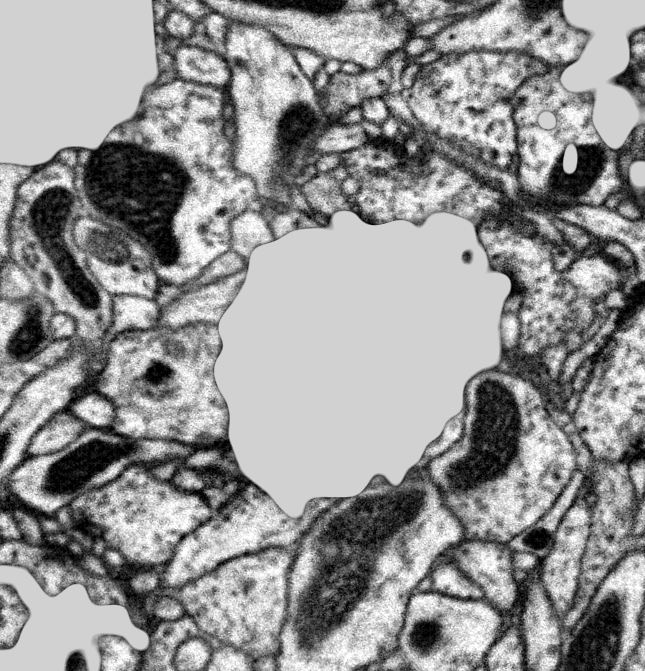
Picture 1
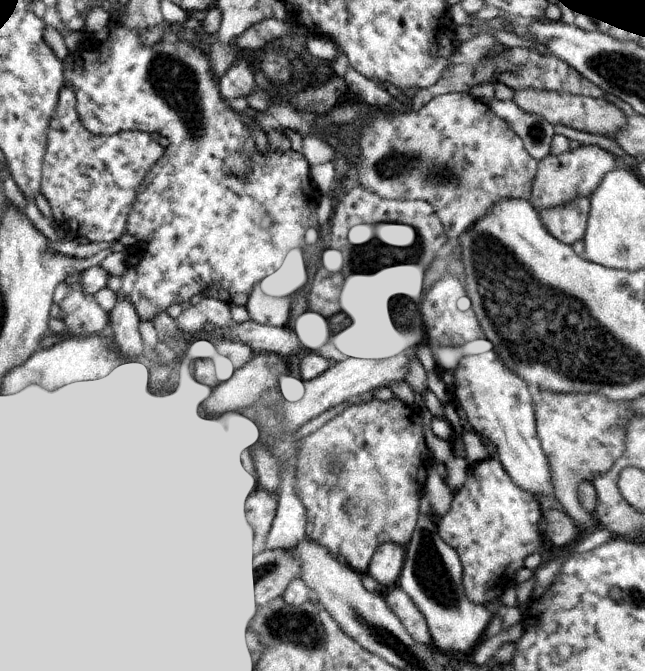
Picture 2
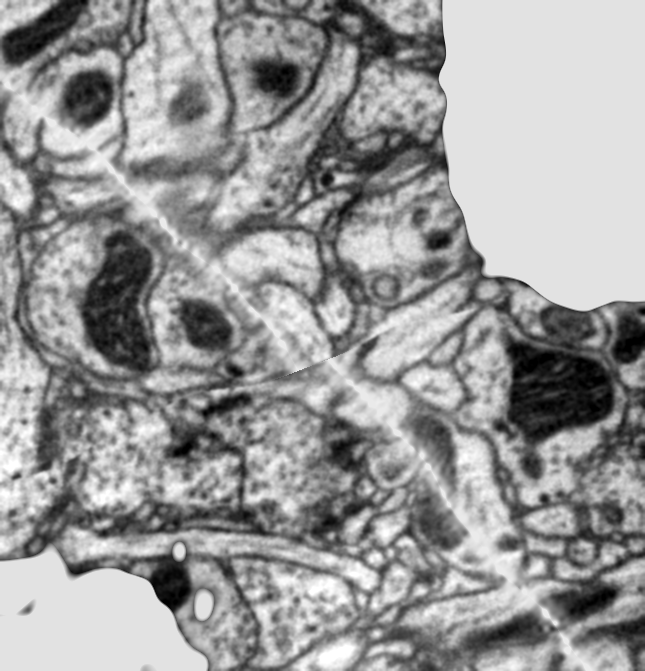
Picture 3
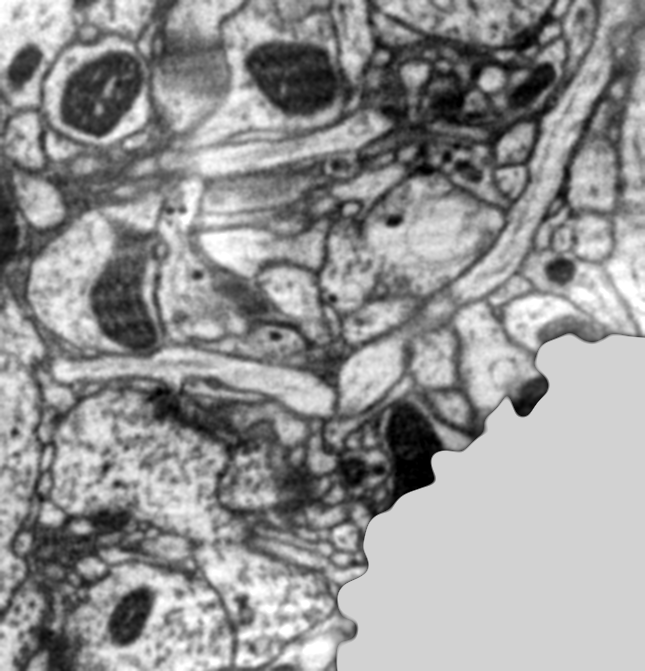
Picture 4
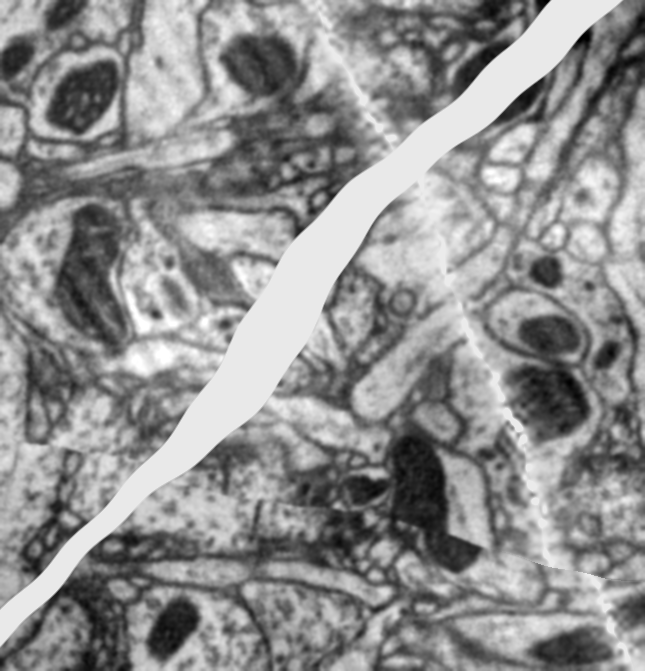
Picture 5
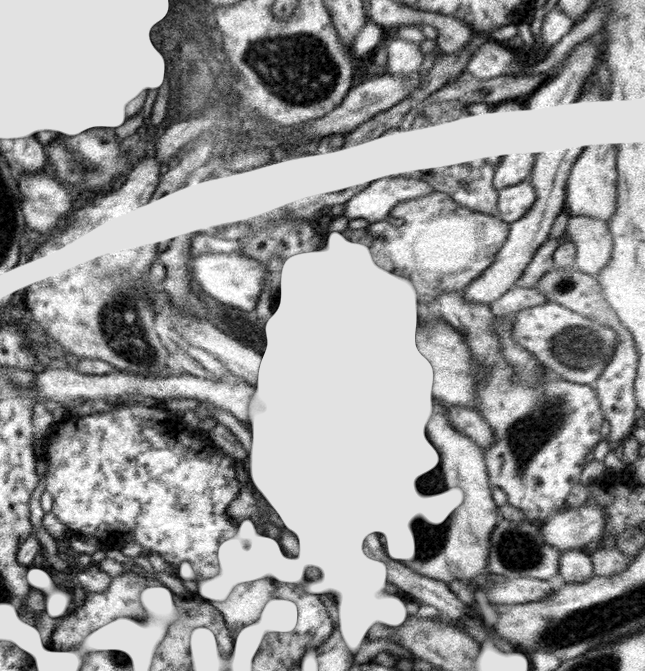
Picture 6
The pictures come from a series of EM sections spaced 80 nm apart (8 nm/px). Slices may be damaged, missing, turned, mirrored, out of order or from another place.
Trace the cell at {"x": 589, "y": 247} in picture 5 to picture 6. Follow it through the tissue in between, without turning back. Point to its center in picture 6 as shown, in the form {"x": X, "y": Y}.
{"x": 594, "y": 241}

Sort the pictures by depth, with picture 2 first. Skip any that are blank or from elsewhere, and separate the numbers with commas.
2, 1, 3, 5, 4, 6

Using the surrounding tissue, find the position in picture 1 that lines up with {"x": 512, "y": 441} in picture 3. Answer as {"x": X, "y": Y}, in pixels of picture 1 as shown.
{"x": 202, "y": 158}

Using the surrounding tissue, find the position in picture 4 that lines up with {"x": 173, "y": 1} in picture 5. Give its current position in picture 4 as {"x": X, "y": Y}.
{"x": 199, "y": 5}

